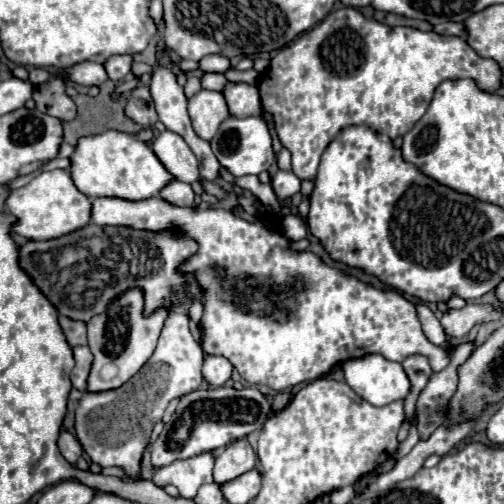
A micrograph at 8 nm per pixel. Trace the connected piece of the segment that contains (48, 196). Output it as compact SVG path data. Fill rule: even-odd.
M50 170L38 174L26 186L16 188L6 200L6 206L8 212L18 218L14 232L30 240L52 240L56 236L66 236L68 232L76 232L76 228L84 228L84 224L92 222L92 202L72 184L68 170Z

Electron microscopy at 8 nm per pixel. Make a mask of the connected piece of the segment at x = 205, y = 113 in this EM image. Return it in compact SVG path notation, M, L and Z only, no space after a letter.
M200 90L188 100L188 114L192 120L194 132L202 140L212 140L220 124L230 116L222 92Z

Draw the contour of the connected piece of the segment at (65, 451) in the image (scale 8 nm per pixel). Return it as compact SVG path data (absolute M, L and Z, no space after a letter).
M62 428L62 432L60 432L58 448L60 448L62 456L64 456L72 466L74 466L76 460L82 456L82 446L80 446L80 442L78 442L72 434L68 434L66 428Z

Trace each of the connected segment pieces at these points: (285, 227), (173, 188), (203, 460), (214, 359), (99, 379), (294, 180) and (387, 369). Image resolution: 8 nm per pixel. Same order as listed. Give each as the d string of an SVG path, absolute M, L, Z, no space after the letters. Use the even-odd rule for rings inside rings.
M286 216L284 220L282 220L282 232L290 238L290 240L302 240L302 238L306 238L306 234L308 234L308 228L306 228L306 224L304 224L304 220L300 218L300 216Z
M174 180L166 188L162 188L160 198L170 202L172 206L194 206L194 192L190 184L184 184L180 180Z
M204 452L200 456L178 460L172 462L170 466L156 470L152 482L158 488L172 484L178 488L182 498L192 498L202 484L212 482L212 466L214 466L214 456L210 452Z
M206 356L202 374L210 386L224 386L230 380L232 370L234 366L224 356Z
M128 288L128 292L122 292L102 314L96 314L88 322L88 346L94 354L92 372L88 378L88 390L90 392L102 392L110 388L122 386L126 380L130 380L154 354L156 342L160 336L160 330L164 326L164 320L168 318L168 308L160 306L152 316L144 316L144 294L140 288ZM106 364L114 364L114 374L110 378L104 376L102 368Z
M278 170L276 176L272 178L272 188L274 188L274 194L280 202L280 208L282 208L282 214L290 214L290 208L282 202L288 202L292 196L301 189L301 181L298 180L298 176L294 172L286 172L286 170Z
M368 354L342 364L346 384L372 406L386 406L404 400L412 390L404 368L378 354Z

